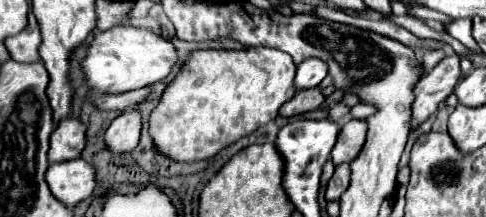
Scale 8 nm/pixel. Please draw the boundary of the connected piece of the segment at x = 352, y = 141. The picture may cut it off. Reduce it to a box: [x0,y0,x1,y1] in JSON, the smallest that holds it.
[331,120,367,166]

